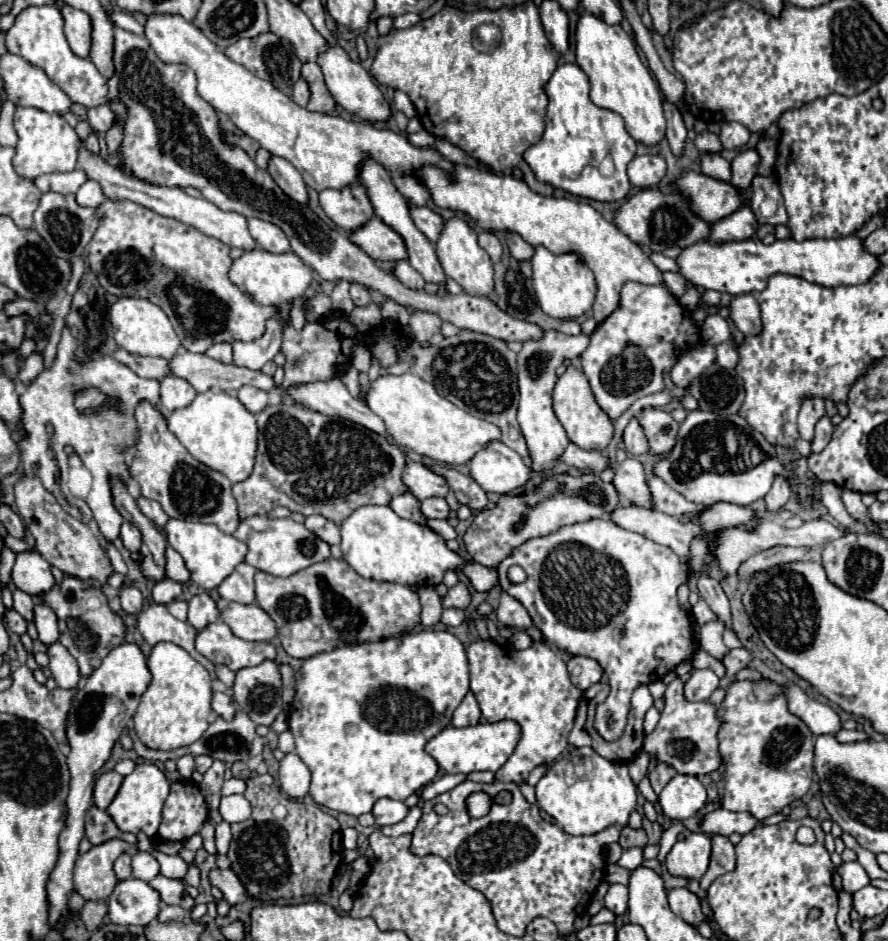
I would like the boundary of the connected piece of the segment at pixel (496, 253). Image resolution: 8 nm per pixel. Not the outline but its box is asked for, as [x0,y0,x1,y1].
[478,232,502,262]

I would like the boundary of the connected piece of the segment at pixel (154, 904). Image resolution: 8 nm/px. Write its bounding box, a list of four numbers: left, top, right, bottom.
[108,878,160,924]

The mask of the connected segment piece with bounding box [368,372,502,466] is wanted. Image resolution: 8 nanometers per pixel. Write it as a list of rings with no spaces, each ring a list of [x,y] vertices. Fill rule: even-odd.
[[[406,372],[402,376],[388,374],[372,382],[368,392],[368,408],[384,420],[386,430],[396,438],[396,442],[422,456],[452,466],[468,464],[476,452],[502,438],[498,426],[460,410],[414,372]]]

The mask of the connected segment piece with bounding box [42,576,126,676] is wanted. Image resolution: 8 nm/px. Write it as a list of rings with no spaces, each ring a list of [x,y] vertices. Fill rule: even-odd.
[[[64,576],[62,586],[54,586],[48,594],[42,596],[46,604],[52,606],[52,610],[58,616],[58,626],[60,626],[60,642],[68,648],[68,652],[76,658],[80,666],[82,676],[90,676],[94,672],[94,650],[86,648],[114,648],[118,640],[124,638],[126,626],[124,622],[108,608],[108,600],[92,584],[82,582],[76,576]]]

